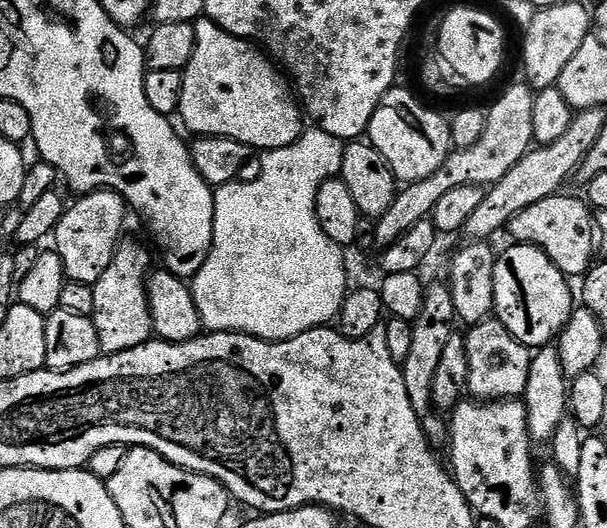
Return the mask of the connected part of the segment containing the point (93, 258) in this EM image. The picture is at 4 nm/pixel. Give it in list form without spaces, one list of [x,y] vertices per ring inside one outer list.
[[[94,190],[92,194],[74,200],[76,202],[64,209],[61,220],[55,226],[53,250],[61,256],[61,264],[70,281],[94,286],[97,280],[101,280],[105,268],[113,264],[113,256],[124,241],[123,225],[127,222],[129,207],[113,190]]]

